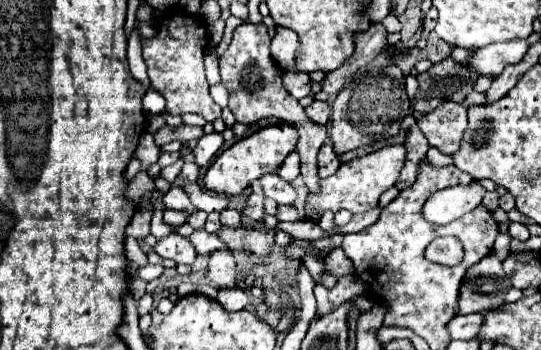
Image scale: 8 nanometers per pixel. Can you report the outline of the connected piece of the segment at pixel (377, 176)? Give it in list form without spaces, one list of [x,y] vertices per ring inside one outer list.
[[[396,144],[396,146],[382,148],[378,152],[366,154],[362,158],[354,158],[350,162],[342,162],[340,168],[336,170],[336,174],[320,180],[320,192],[308,194],[306,206],[304,206],[306,218],[316,222],[328,210],[330,212],[338,212],[338,210],[346,208],[352,214],[360,214],[360,212],[368,212],[368,210],[376,208],[380,194],[396,184],[400,168],[404,164],[404,156],[406,156],[404,146]]]

